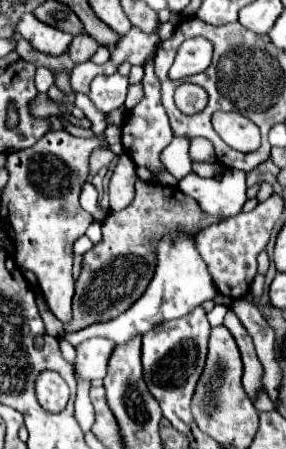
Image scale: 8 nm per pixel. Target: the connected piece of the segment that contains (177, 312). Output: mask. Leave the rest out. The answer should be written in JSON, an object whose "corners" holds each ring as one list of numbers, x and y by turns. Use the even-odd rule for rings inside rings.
{"corners":[[176,228,176,230,166,232,166,234,158,240,158,246,156,246,156,254,158,254,158,256,156,256,156,272,154,272,154,278,152,278,152,282,148,284,146,292,134,302,134,306,128,308,124,314,120,314,118,318,114,318,114,320,110,320,110,322,92,324,92,326,88,326,86,330,78,330,78,332,74,332,74,334,66,334,66,340,68,340,72,346,78,346,78,344,80,344,82,340,86,340,86,338,102,336,102,338,108,338,108,340,112,340,112,342,116,342,116,344,124,344,124,342,128,342,132,336,136,336,136,334,146,334,146,332,152,330,156,324,162,324,162,322,166,322,166,320,182,318,182,316,186,316,188,312,192,312,196,306,200,306,202,302,212,300,218,292,216,292,216,286,214,286,214,282,212,282,212,278,210,278,210,274,208,274,208,270,206,270,206,266,204,266,204,260,200,258,200,254,198,254,198,250,196,250,196,234,198,234,198,232,200,232,200,230,190,232,190,230,186,230,186,228]]}

